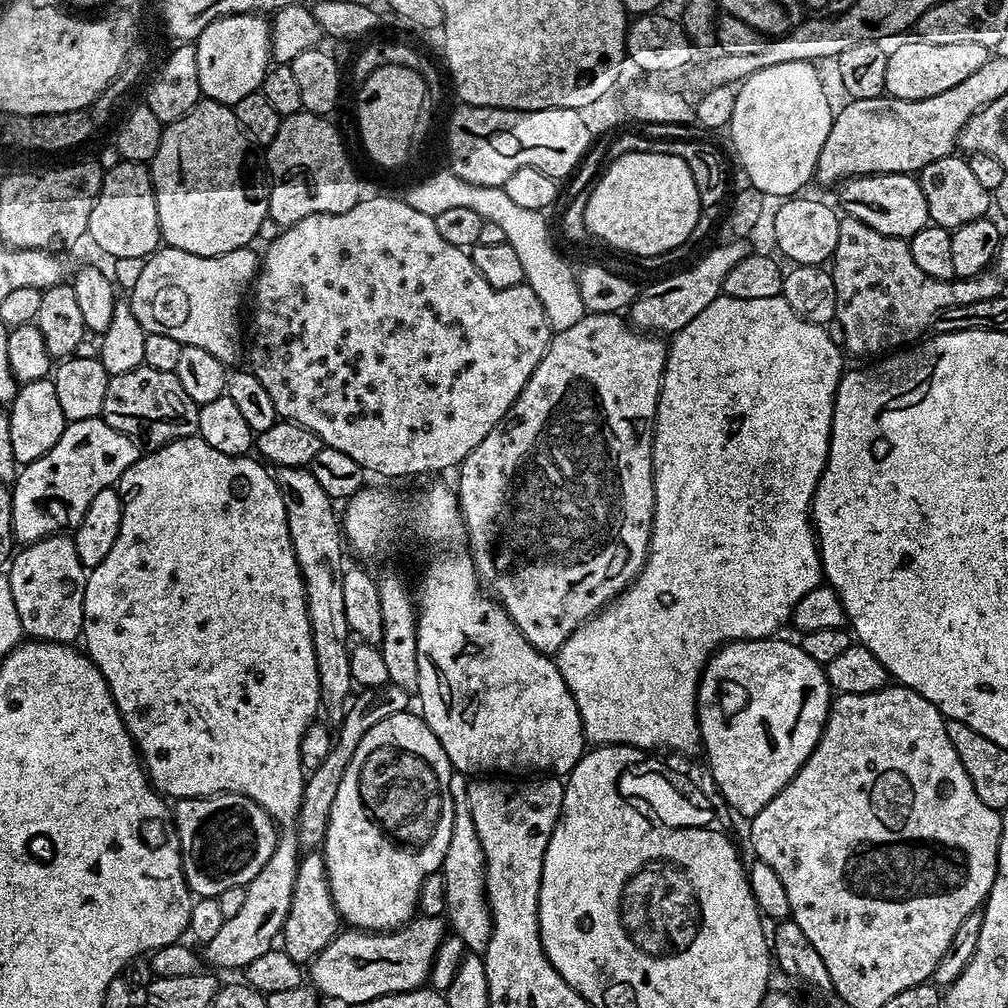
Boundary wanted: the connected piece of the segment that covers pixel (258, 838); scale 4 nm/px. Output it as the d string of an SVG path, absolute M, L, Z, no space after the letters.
M217 792L215 796L202 796L195 800L177 799L174 804L174 819L176 833L180 839L180 857L184 867L184 877L188 883L188 891L193 897L202 896L219 897L222 890L242 888L270 862L276 849L278 825L272 820L270 814L258 806L250 798L237 792Z

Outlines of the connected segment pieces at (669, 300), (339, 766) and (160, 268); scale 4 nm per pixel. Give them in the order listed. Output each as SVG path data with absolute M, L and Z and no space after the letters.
M729 239L728 244L720 244L717 248L712 248L697 264L692 264L689 268L684 268L681 272L676 272L673 276L668 276L665 280L656 280L648 289L641 291L632 303L630 309L630 323L633 328L653 334L675 334L681 332L714 298L718 298L724 291L724 279L742 258L750 254L750 248L744 240Z
M387 683L383 688L363 689L349 703L344 714L344 721L335 733L330 754L326 754L326 758L320 760L320 763L307 773L304 782L302 806L295 826L301 853L317 851L323 845L326 830L330 826L330 810L334 810L334 797L338 794L338 786L346 774L346 766L350 766L350 758L354 758L354 750L358 750L358 742L362 742L370 726L382 722L382 718L390 718L390 714L409 711L408 700L410 700L410 693Z
M161 246L145 259L142 266L142 274L138 278L138 282L134 282L134 286L130 289L130 303L134 310L134 318L138 318L138 322L142 322L144 331L154 334L167 334L168 337L174 338L179 344L189 344L190 346L198 346L202 350L214 354L214 358L218 358L218 362L222 362L226 366L232 366L236 359L241 359L242 348L240 352L240 307L245 307L246 297L249 295L250 289L253 287L256 274L260 270L261 257L255 252L255 247L239 248L238 250L230 250L224 256L199 256L198 254L190 254L186 250L178 250L177 248L169 248Z

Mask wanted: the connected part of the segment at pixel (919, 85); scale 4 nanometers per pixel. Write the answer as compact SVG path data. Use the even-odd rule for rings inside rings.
M911 39L896 49L893 47L888 53L884 90L894 98L934 98L934 94L943 94L950 90L950 86L958 86L958 82L970 78L970 74L975 74L982 66L986 66L990 58L990 50L986 46L977 46L975 42L966 42L963 46L938 46L938 42Z

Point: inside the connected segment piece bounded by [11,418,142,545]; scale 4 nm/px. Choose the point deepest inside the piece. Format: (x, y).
(50, 495)

